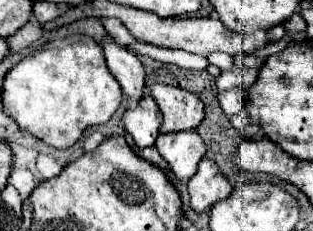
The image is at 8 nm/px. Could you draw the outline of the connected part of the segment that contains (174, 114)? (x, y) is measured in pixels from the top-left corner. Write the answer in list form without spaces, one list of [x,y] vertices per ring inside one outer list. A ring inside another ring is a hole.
[[[152,85],[150,91],[164,115],[160,133],[192,131],[204,119],[204,103],[194,93],[172,85]]]

